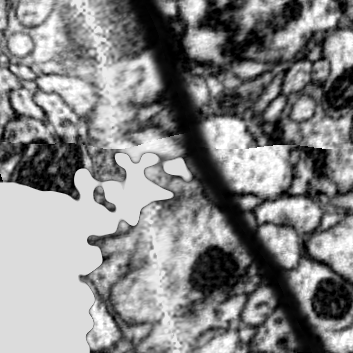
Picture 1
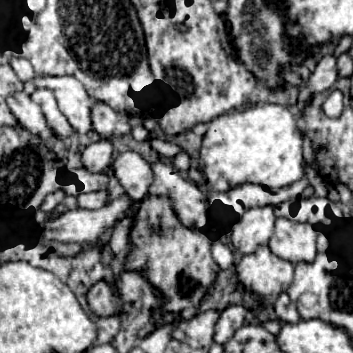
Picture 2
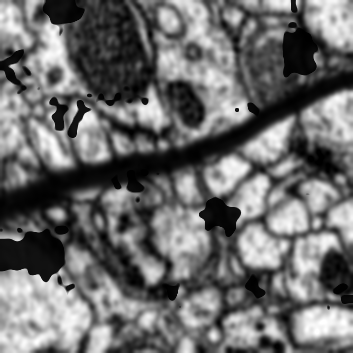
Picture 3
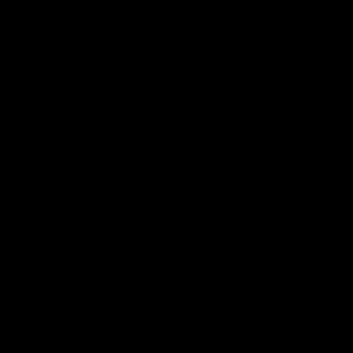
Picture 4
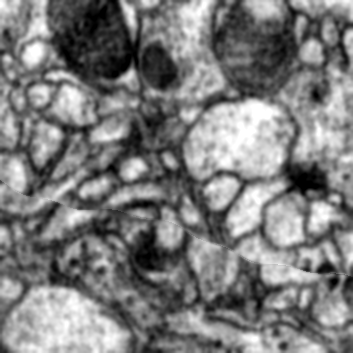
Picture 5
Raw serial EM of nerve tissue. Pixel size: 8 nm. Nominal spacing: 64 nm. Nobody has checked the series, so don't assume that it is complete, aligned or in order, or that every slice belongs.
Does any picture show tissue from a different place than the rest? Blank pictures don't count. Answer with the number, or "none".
none

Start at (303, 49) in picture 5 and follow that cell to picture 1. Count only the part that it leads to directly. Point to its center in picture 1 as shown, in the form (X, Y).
(299, 75)

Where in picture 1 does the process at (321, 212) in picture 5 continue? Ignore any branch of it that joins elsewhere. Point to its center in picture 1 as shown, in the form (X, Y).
(300, 212)

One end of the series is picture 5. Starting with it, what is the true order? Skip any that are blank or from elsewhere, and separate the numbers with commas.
5, 3, 2, 1

